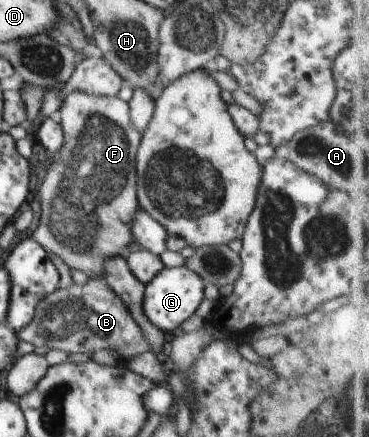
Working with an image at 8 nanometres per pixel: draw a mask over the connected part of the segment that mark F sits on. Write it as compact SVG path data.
M70 93L56 114L64 142L54 153L53 163L39 187L41 218L32 237L48 254L57 255L71 269L79 269L89 277L103 280L104 264L109 258L125 257L123 252L134 242L132 221L141 209L137 199L138 175L136 153L142 135L133 127L130 105L117 96L92 96Z

